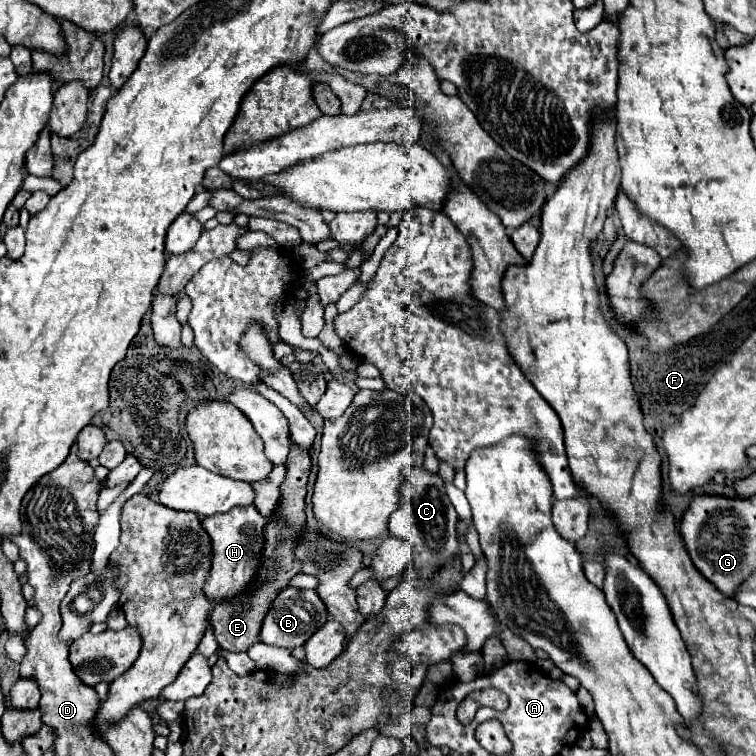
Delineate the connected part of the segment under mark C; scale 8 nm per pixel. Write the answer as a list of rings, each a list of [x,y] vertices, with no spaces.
[[[420,467],[420,469],[412,469],[406,475],[400,489],[400,503],[398,509],[390,515],[388,529],[394,537],[400,537],[414,547],[412,561],[418,567],[418,575],[428,577],[428,573],[432,573],[436,565],[442,565],[444,561],[448,561],[448,557],[452,557],[452,553],[456,553],[458,549],[456,521],[458,515],[446,495],[442,477],[438,473]]]

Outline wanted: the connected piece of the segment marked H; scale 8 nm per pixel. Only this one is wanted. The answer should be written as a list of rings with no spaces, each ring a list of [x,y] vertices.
[[[254,505],[248,507],[232,507],[228,513],[214,513],[202,519],[202,527],[208,531],[214,547],[214,559],[212,569],[208,573],[204,593],[214,599],[230,599],[238,593],[242,593],[248,583],[254,579],[254,569],[258,567],[258,553],[262,549],[262,529],[264,529],[264,517],[260,517],[258,509]]]

